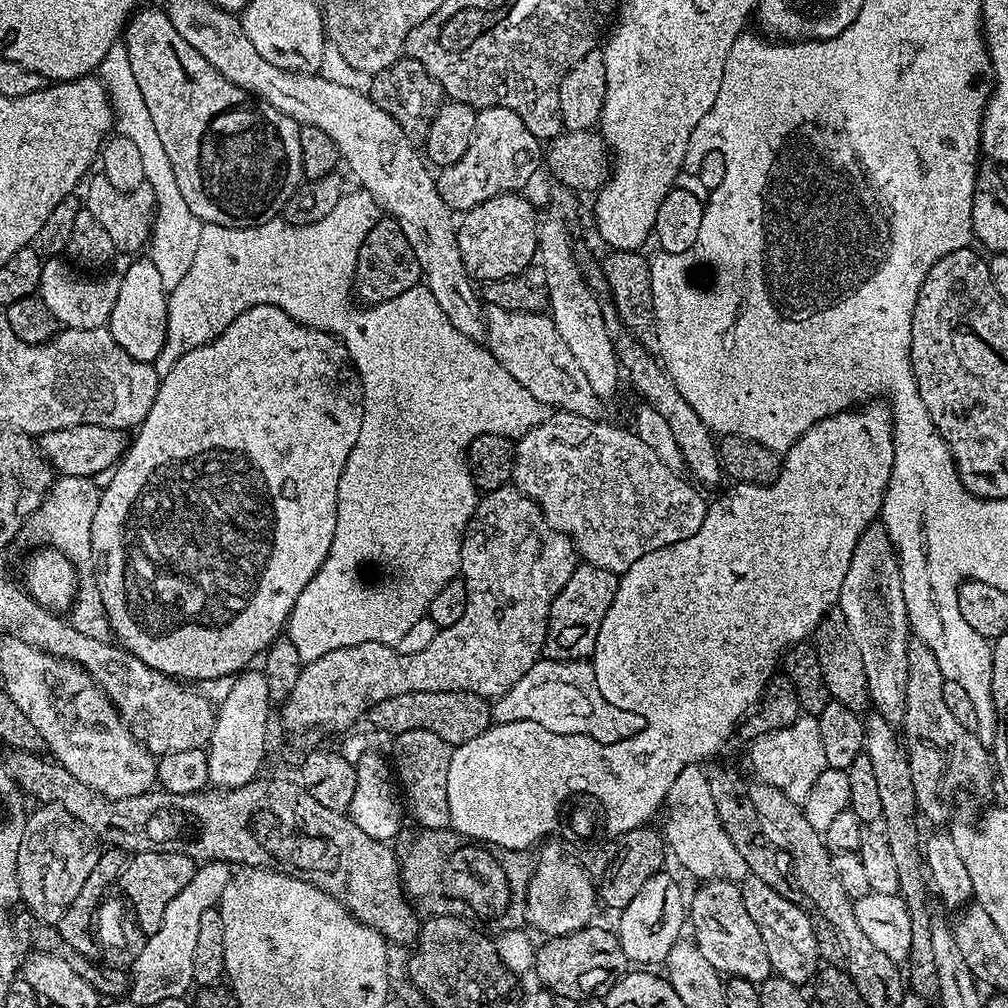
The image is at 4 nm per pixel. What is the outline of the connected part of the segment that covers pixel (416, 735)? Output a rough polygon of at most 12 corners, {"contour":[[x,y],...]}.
{"contour":[[430,730],[395,737],[390,760],[407,815],[448,828],[453,745]]}

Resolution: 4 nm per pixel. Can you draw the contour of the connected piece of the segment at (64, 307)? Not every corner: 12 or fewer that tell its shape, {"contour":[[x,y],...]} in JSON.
{"contour":[[64,258],[39,297],[64,328],[105,327],[120,276],[91,280]]}

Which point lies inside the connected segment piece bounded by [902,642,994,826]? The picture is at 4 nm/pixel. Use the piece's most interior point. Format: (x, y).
(945, 759)

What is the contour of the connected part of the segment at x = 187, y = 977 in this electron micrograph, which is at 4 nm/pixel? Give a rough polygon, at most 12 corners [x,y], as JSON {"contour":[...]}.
{"contour":[[201,863],[130,965],[130,1000],[187,997],[198,922],[233,869]]}

